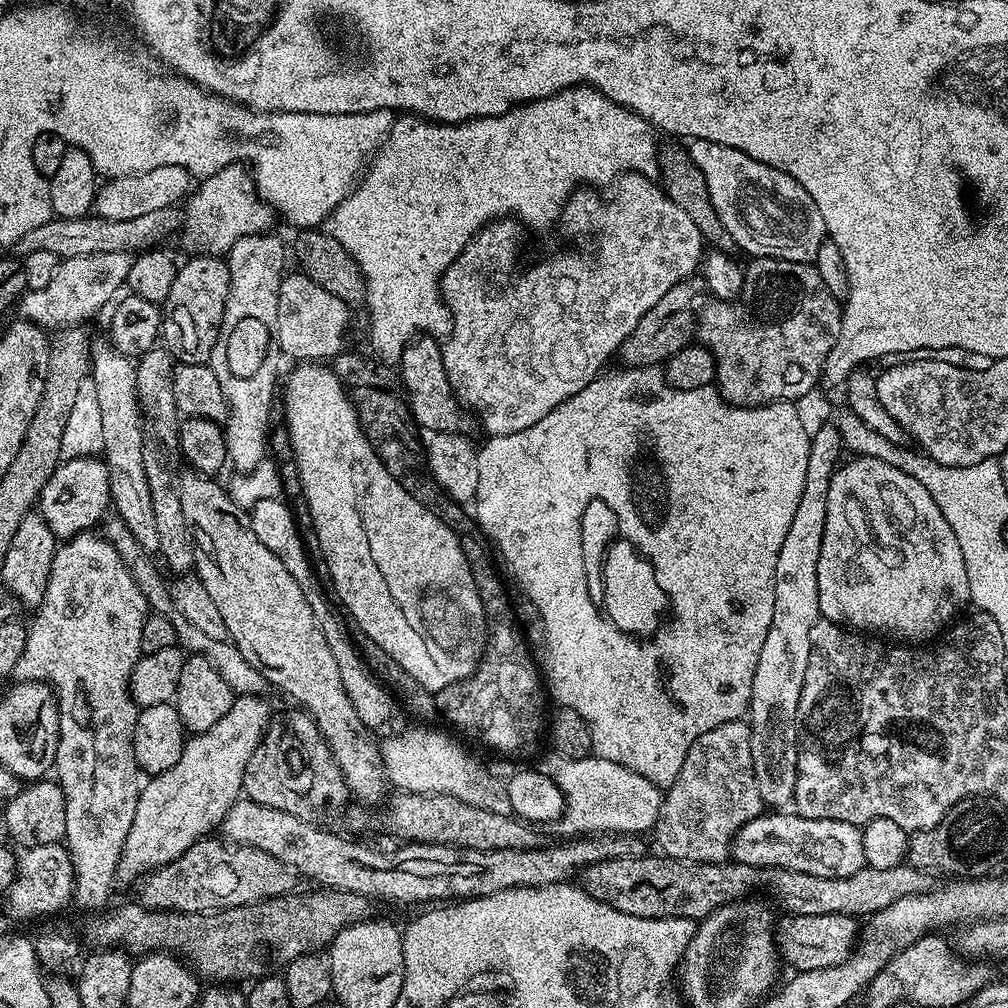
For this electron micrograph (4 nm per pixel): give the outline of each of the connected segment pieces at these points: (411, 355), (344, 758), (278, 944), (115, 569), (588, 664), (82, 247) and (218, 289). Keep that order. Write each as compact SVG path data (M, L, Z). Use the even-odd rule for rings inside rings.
M420 334L404 346L404 352L398 359L400 376L404 379L404 388L408 391L408 408L412 416L433 432L458 432L461 436L475 437L478 421L469 409L463 407L452 393L450 382L446 378L446 366L444 365L444 349L441 341L435 340L435 335Z
M195 470L179 473L178 487L182 514L194 529L194 544L204 555L204 573L198 579L206 586L206 594L218 606L218 614L222 614L224 632L227 639L236 645L237 650L256 668L263 670L264 679L269 685L274 684L286 692L290 699L297 700L299 707L312 717L324 741L334 754L334 762L338 770L342 770L342 778L346 782L349 793L356 796L365 805L376 804L385 799L390 784L380 758L377 741L372 741L373 733L364 727L358 718L346 690L342 686L342 674L338 670L338 662L334 662L334 654L330 650L330 642L326 642L326 634L322 634L320 620L314 618L314 610L310 610L310 602L306 602L306 594L302 594L302 586L294 582L290 570L282 566L282 562L254 534L249 517L230 498L227 487L219 479L202 476Z
M338 888L312 891L316 892L308 892L305 896L281 894L254 904L243 904L241 908L221 908L215 912L154 912L139 902L133 902L117 912L105 911L103 914L93 915L96 917L85 926L84 932L88 935L89 942L96 944L92 946L100 950L119 948L127 949L129 953L136 952L135 954L170 952L183 960L197 977L205 981L208 979L208 982L252 982L269 975L273 971L272 964L287 966L291 960L302 954L327 949L342 929L373 915L373 901L362 894L343 892Z
M95 531L83 532L82 534L78 534L74 538L70 538L69 540L63 541L63 543L61 543L59 547L57 547L56 553L54 554L54 562L50 566L50 578L46 582L46 594L42 598L40 607L35 609L33 616L36 617L33 618L32 624L29 623L27 625L28 637L26 638L26 650L22 654L22 658L18 658L18 662L16 663L16 671L14 673L15 679L20 682L26 680L42 680L51 684L55 691L56 698L60 706L60 733L58 734L58 750L56 751L54 776L59 783L61 790L64 791L64 801L66 802L66 834L64 835L64 840L66 841L66 847L68 851L72 853L72 865L74 866L74 874L76 875L76 885L74 886L74 904L75 907L78 906L80 908L96 908L92 910L103 909L105 907L105 905L103 906L103 904L106 903L107 900L110 899L112 896L112 884L115 885L117 883L116 871L118 870L118 858L122 854L122 846L126 846L126 834L130 834L130 826L134 822L134 810L138 806L138 798L140 797L140 790L142 787L142 776L136 766L136 759L134 758L134 746L132 745L138 705L136 701L132 698L132 689L130 685L132 683L132 671L134 670L134 666L138 663L142 655L140 650L140 647L142 646L142 626L146 622L146 618L150 615L148 598L144 595L144 591L141 590L141 588L138 586L138 582L136 581L136 579L132 577L132 571L128 569L128 567L126 566L126 562L118 554L118 550L116 549L116 547L114 547L110 543L110 541L108 541L103 535L96 535L97 533Z
M619 367L614 369L613 372L605 371L603 374L597 376L596 379L591 380L582 390L578 390L578 394L574 394L569 400L562 401L557 408L550 410L550 414L546 414L546 418L534 422L534 426L530 426L526 430L518 430L518 434L493 436L485 439L486 442L484 445L482 443L479 445L476 453L476 457L478 458L478 490L476 491L474 501L474 507L476 507L474 519L480 525L481 533L485 537L489 536L487 539L491 541L494 548L494 543L496 543L496 548L504 555L504 560L508 563L509 570L516 572L517 582L524 587L524 592L528 595L529 602L536 607L536 612L540 615L541 622L544 623L544 640L548 643L548 672L546 668L546 680L547 683L548 680L552 683L552 692L550 688L551 699L553 696L557 700L555 702L557 705L573 708L587 722L590 738L592 739L592 752L595 755L603 759L609 759L610 762L616 762L618 765L626 767L627 770L632 770L634 773L643 776L643 778L649 779L659 789L666 790L674 782L674 778L678 778L678 770L682 770L682 762L686 758L686 754L693 742L702 734L706 734L706 730L714 730L714 726L722 726L722 722L741 719L747 713L748 704L752 701L752 683L754 682L754 670L758 666L758 654L762 654L762 642L766 642L766 630L770 630L770 618L774 618L774 586L776 585L778 550L782 550L782 542L786 539L786 533L790 530L790 522L794 518L794 510L798 510L798 498L802 498L802 486L806 486L806 461L810 458L810 437L806 434L802 421L798 418L798 410L795 403L777 402L775 404L762 404L758 408L739 408L738 405L729 404L727 400L722 399L719 391L712 386L699 388L698 390L678 390L669 386L665 381L663 371L659 367ZM604 496L612 496L610 508L616 508L616 512L620 512L619 535L631 544L640 544L640 548L644 548L644 552L648 552L648 556L652 556L652 560L656 560L656 568L660 568L660 580L664 580L665 595L667 596L667 603L670 605L672 621L669 622L668 620L655 633L654 638L620 638L624 640L616 640L618 631L615 625L612 624L612 621L604 614L592 616L594 607L590 600L590 593L584 592L586 581L583 580L583 565L580 564L582 544L576 544L576 520L582 520L580 508L586 508L586 504L592 499L601 499Z
M175 207L163 208L142 214L129 220L103 220L100 216L89 214L82 218L55 218L44 224L36 224L30 234L22 234L22 238L14 246L15 251L27 254L34 250L46 250L49 254L66 258L82 258L82 254L110 254L111 252L139 253L151 246L161 243L176 228L181 227L181 219Z
M196 254L191 258L193 260L180 264L178 278L174 278L174 286L170 290L170 298L162 306L162 340L172 353L173 361L181 364L208 364L218 342L222 318L226 314L226 298L230 294L230 270L227 259L220 256Z

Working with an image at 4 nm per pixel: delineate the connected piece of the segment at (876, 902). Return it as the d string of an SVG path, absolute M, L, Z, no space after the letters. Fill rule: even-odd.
M655 855L615 856L612 860L594 862L583 869L584 892L622 914L650 919L677 916L699 922L721 905L755 893L752 892L755 888L765 888L785 908L784 912L792 916L838 914L869 918L900 898L924 891L930 884L921 869L907 862L890 866L890 870L865 866L846 878L818 878L789 868L755 868L735 862L711 864Z

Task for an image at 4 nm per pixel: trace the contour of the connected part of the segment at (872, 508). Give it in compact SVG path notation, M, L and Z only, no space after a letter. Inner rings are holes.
M862 456L853 461L837 467L830 478L830 494L826 494L826 531L822 534L822 554L818 558L820 615L849 630L873 628L876 634L889 632L900 642L931 641L936 638L931 636L940 631L941 635L961 615L960 607L970 600L962 546L958 546L950 522L942 518L938 502L930 498L930 490L918 478L902 474L898 466L882 462L882 458Z

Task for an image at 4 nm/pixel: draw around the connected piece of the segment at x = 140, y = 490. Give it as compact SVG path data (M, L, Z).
M107 338L93 339L92 341L92 367L90 378L94 382L94 390L98 390L98 407L102 417L102 446L104 447L102 459L108 466L108 481L110 482L110 504L119 519L124 521L130 534L144 549L145 553L159 553L158 546L158 522L154 522L154 510L150 502L150 486L146 482L146 466L144 458L146 455L146 437L142 427L140 414L140 403L138 402L138 390L136 389L136 366L131 356L124 356Z

